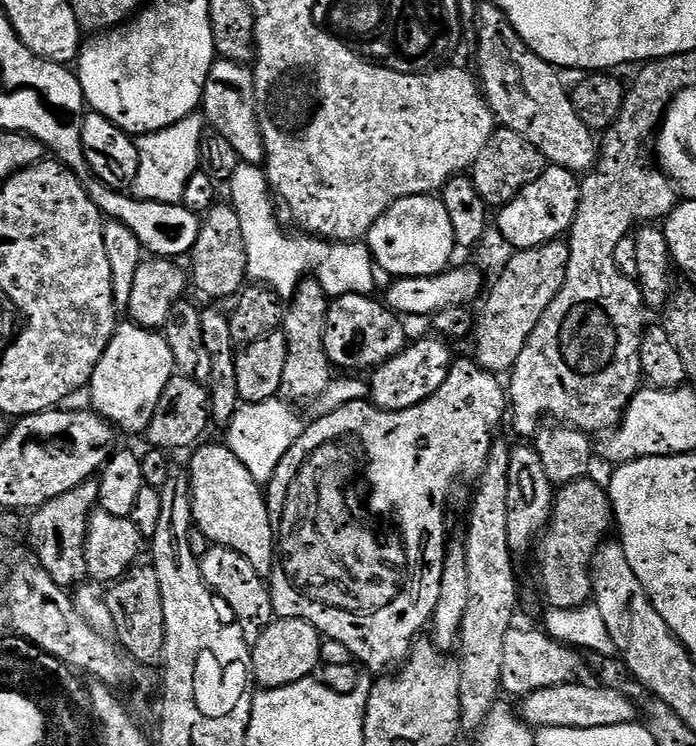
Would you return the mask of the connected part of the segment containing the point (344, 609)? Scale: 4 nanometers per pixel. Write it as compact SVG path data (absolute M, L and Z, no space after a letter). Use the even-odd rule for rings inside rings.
M457 359L450 374L446 374L446 382L442 382L442 386L438 386L438 390L434 390L434 394L430 394L430 398L426 398L426 402L418 406L410 406L397 412L382 412L373 410L367 399L355 400L335 408L332 412L320 414L313 424L309 423L305 427L304 433L294 442L294 446L286 450L282 462L278 462L278 470L274 470L272 479L266 485L268 513L276 537L275 567L270 577L272 611L279 619L308 620L315 628L319 628L327 639L342 642L342 646L350 650L353 661L362 666L365 673L388 674L408 659L412 653L412 645L416 643L420 634L416 632L422 631L423 628L425 631L431 625L435 606L438 605L446 541L449 539L448 528L444 525L444 511L448 508L448 491L455 486L456 480L464 479L471 482L479 480L494 443L492 435L495 434L496 427L506 420L506 388L503 383L500 385L496 380L499 379L480 367L475 359ZM296 588L304 595L304 601L300 604L301 609L296 608Z

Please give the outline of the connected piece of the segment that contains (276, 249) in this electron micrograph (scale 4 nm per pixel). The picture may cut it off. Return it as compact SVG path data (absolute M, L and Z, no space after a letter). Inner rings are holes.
M241 161L228 181L230 187L230 203L238 214L242 225L242 236L246 243L248 275L255 283L261 283L279 294L281 299L291 299L301 280L308 275L313 276L322 286L330 298L336 299L346 294L358 293L371 295L376 284L376 267L372 259L372 252L363 241L327 241L311 234L300 232L294 236L286 234L276 218L271 185L268 183L267 173L256 164Z

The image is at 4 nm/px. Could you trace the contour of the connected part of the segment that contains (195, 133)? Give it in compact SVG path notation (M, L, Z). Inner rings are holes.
M203 115L182 118L174 126L151 132L136 140L138 150L138 178L134 178L130 192L137 200L178 204L184 199L186 182L200 167L200 143L206 127Z

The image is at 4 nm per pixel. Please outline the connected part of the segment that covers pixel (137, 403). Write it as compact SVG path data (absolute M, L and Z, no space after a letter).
M121 323L92 375L91 407L121 433L147 433L159 398L175 372L174 354L170 354L170 346L166 344L163 334L150 328L141 328L139 324Z

